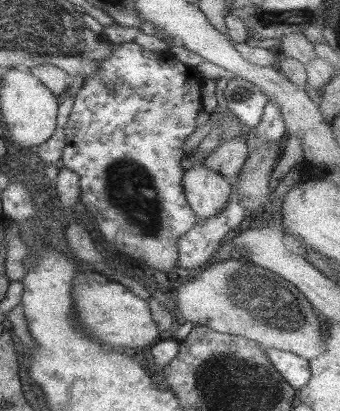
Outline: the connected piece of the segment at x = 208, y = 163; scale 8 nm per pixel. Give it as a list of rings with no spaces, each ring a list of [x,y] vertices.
[[[234,138],[212,150],[203,165],[231,182],[242,169],[247,155],[248,147],[244,141]]]

